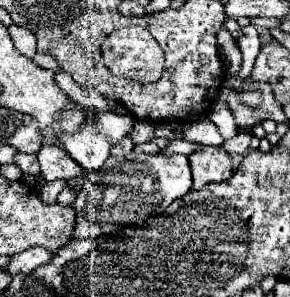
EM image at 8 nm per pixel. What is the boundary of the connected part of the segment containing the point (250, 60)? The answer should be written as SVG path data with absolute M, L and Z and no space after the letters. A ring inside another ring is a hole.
M252 24L240 28L240 36L238 36L238 48L242 50L244 56L244 64L242 64L238 76L229 79L230 86L241 86L245 79L250 76L250 70L254 66L254 60L260 52L260 38L256 34L256 28Z

